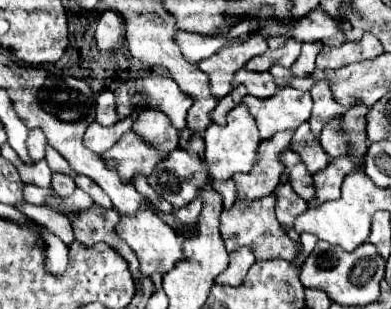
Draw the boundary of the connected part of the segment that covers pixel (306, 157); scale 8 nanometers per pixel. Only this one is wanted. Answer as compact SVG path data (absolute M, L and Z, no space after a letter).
M304 122L304 124L294 132L290 148L292 148L298 156L302 156L302 160L304 160L304 164L306 164L306 168L308 168L310 174L316 174L316 172L320 172L320 168L326 168L326 166L328 166L328 160L330 160L330 158L328 158L328 154L322 150L318 138L310 132L308 122Z

